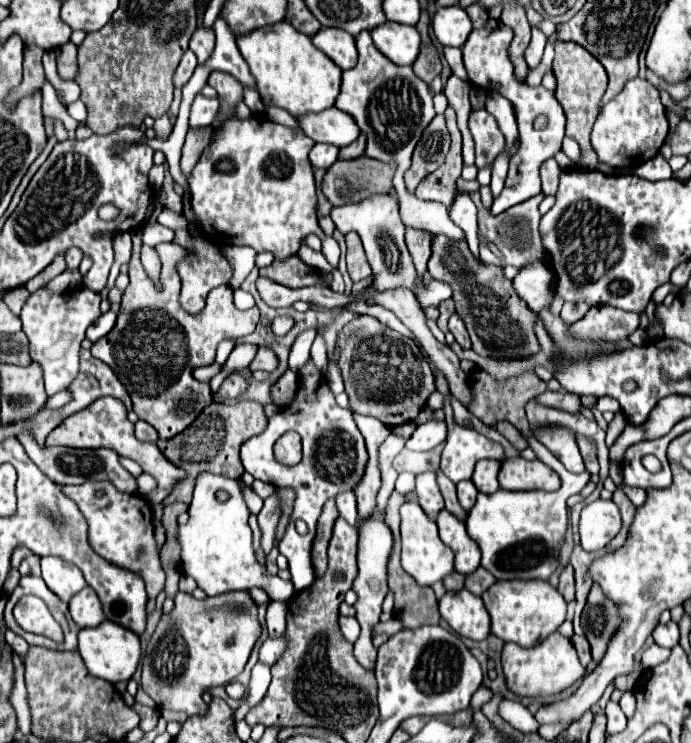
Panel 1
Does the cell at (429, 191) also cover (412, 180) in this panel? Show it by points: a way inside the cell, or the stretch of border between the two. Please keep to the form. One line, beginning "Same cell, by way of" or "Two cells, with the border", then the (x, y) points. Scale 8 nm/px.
Two cells, with the border (414, 195), (420, 183), (430, 173), (436, 171), (445, 163), (446, 157), (450, 152), (451, 137), (445, 115)

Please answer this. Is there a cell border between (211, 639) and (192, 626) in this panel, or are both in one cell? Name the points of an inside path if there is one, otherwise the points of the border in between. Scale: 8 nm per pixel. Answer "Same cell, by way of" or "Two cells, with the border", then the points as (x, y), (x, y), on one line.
Same cell, by way of (208, 634)

